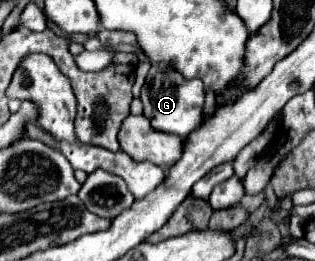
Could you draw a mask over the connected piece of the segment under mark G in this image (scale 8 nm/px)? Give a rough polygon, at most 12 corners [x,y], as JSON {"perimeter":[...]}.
{"perimeter":[[152,64],[140,94],[152,128],[202,122],[204,82]]}

